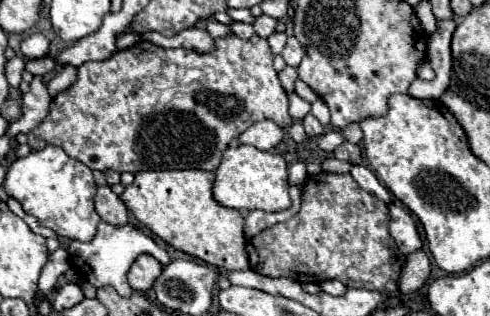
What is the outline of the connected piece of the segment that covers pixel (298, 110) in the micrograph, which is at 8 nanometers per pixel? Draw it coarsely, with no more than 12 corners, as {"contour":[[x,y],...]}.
{"contour":[[295,93],[289,95],[289,115],[301,121],[311,105]]}

